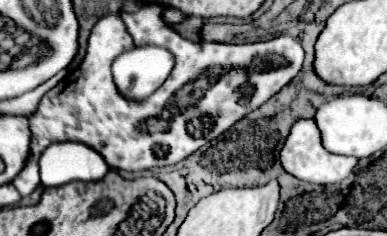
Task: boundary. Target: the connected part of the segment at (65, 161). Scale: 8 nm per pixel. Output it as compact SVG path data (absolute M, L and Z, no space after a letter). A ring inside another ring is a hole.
M56 142L50 146L50 156L40 158L40 176L48 176L48 186L62 186L74 180L102 180L110 170L112 168L104 160L104 156L82 142Z

